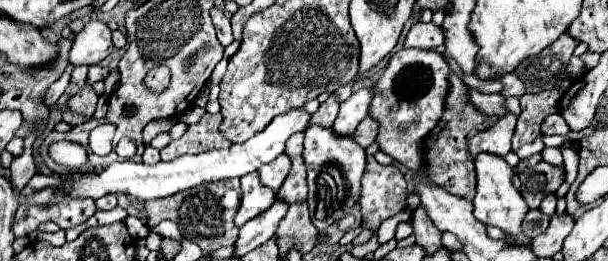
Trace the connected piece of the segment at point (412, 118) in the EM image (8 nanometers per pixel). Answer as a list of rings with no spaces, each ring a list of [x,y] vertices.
[[[401,48],[389,60],[389,66],[377,82],[377,94],[371,102],[371,116],[379,120],[377,144],[383,152],[393,156],[395,162],[419,170],[419,140],[425,138],[441,120],[445,100],[449,94],[449,76],[453,74],[449,62],[431,50]]]

